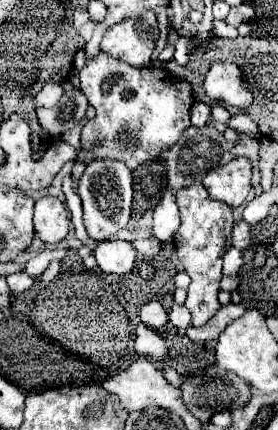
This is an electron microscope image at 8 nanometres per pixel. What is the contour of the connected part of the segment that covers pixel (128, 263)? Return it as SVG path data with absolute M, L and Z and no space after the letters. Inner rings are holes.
M103 240L95 246L93 254L97 258L97 266L115 276L129 274L137 262L137 250L125 240Z

